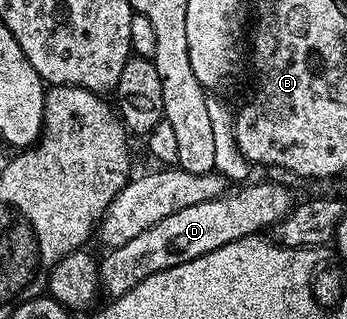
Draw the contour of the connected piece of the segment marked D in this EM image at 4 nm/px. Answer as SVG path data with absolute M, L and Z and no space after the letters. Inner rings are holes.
M244 184L241 188L229 187L224 195L210 202L186 206L162 218L162 222L150 226L150 230L142 230L142 234L130 238L130 242L107 249L103 253L105 256L101 255L98 260L99 291L103 295L105 292L108 298L121 296L138 286L138 282L150 278L150 274L182 266L182 262L202 258L202 254L210 254L210 250L263 233L263 228L271 229L279 224L293 203L294 197L284 184Z

